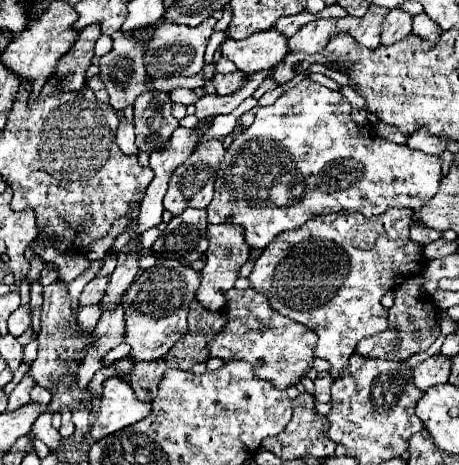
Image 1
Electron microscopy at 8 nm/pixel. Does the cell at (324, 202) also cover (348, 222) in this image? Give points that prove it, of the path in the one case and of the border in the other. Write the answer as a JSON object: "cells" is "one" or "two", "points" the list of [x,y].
{"cells":"two","points":[[296,230],[317,216],[326,216],[330,213],[338,213],[338,211],[351,211],[366,217],[381,215],[386,211]]}

